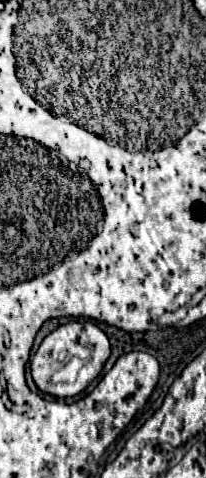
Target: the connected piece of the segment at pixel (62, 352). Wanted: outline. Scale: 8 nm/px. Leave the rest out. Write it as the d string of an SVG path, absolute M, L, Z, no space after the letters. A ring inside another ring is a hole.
M67 322L63 326L59 326L57 330L53 330L51 334L45 336L45 340L41 342L41 346L37 348L35 356L31 358L31 374L33 374L33 380L37 384L37 388L45 394L51 394L51 396L57 396L57 398L69 398L69 396L77 396L79 392L83 392L103 370L103 364L107 362L111 354L111 348L109 348L109 340L105 336L103 330L99 330L93 322ZM71 356L79 356L79 358L87 358L91 356L91 360L83 366L83 370L79 372L79 380L75 380L75 384L65 384L65 382L59 382L59 384L51 384L51 376L61 370Z

